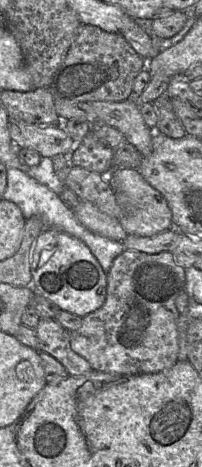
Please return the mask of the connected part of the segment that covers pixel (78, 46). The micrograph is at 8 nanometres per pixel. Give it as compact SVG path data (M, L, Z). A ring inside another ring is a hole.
M82 24L53 78L50 91L53 99L60 99L68 104L92 101L122 102L132 96L134 80L146 65L147 60L143 61L122 34Z

